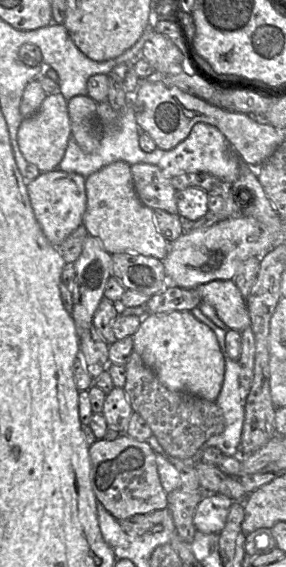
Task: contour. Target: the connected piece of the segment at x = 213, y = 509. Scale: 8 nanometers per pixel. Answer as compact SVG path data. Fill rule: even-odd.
M206 494L194 514L193 522L196 530L205 534L220 534L233 502L223 494Z

